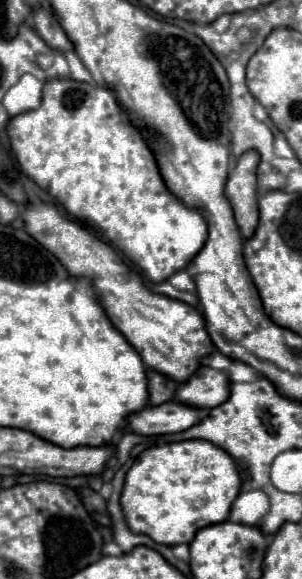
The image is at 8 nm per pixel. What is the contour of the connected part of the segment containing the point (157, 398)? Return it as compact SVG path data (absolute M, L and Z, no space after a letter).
M147 370L149 376L149 404L151 406L159 406L163 402L169 402L175 396L177 390L177 382L173 382L171 378L155 372L155 370Z

